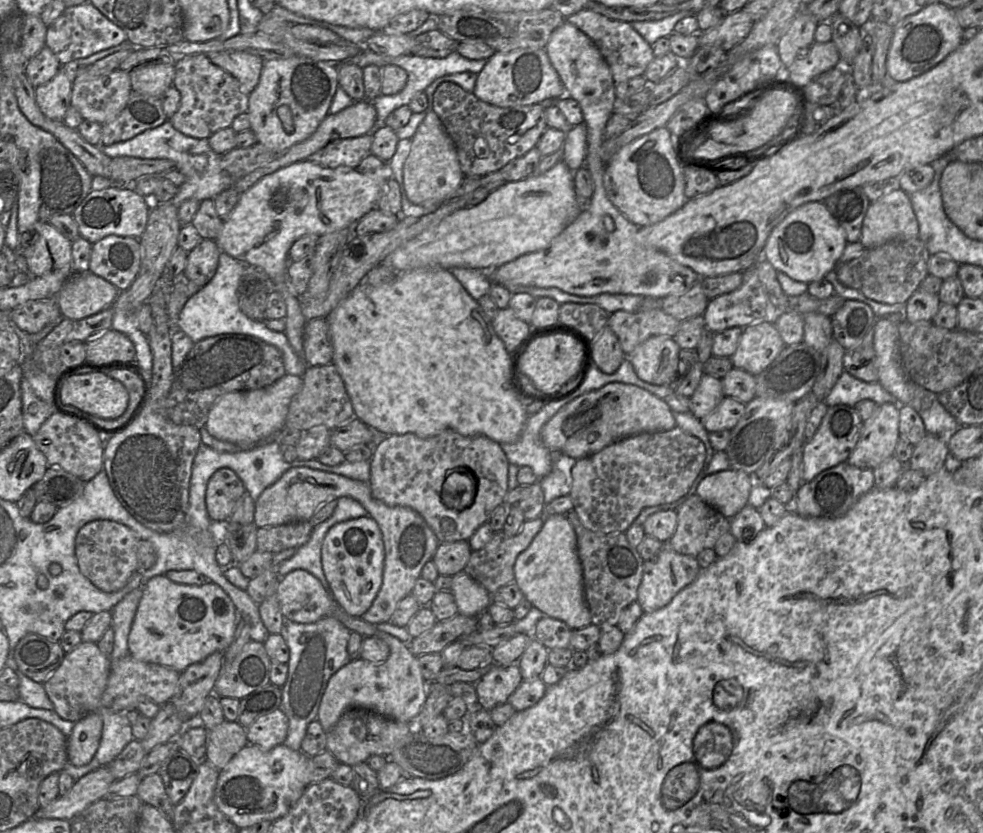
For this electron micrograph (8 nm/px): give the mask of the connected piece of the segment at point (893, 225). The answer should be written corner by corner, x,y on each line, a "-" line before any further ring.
901,188
871,202
863,220
860,241
873,248
896,239
919,237
919,224
910,195

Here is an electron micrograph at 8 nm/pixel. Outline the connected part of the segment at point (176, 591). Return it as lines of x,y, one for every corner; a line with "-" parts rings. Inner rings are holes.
165,575
154,576
142,585
142,597
128,636
129,655
136,660
158,664
182,673
188,666
215,652
225,652
234,640
238,617
232,600
217,584
183,585
172,582

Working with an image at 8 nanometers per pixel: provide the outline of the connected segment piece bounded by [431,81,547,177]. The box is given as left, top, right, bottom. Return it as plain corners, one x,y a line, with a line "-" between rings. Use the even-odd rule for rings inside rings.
452,81
442,82
434,91
432,108
451,137
465,177
485,176
535,147
547,128
546,107
541,103
499,107
478,99

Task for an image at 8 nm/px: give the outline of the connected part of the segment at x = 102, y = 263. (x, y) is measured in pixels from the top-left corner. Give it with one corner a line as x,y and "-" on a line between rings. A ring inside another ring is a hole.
109,235
92,244
88,272
107,280
120,292
126,291
138,275
141,260
139,239

